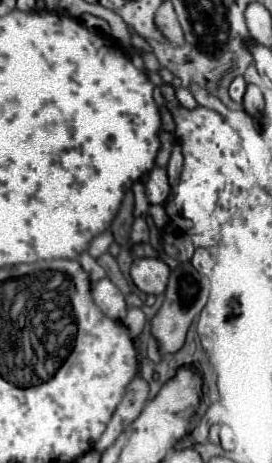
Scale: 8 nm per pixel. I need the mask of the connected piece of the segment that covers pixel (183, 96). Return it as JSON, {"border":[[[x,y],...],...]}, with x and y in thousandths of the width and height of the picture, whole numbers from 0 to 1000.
{"border":[[[680,188],[643,190],[643,205],[658,222],[688,235],[713,235],[717,231],[728,229],[713,207],[706,205],[691,190]]]}

